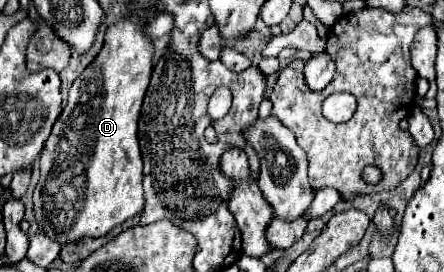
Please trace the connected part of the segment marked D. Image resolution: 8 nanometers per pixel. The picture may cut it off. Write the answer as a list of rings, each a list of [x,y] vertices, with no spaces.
[[[129,17],[123,23],[117,23],[117,25],[113,25],[113,27],[107,29],[103,49],[99,51],[99,55],[95,57],[95,61],[81,73],[81,77],[77,77],[75,83],[71,85],[67,107],[63,109],[63,113],[55,121],[53,131],[51,131],[47,143],[45,143],[43,151],[41,151],[41,159],[39,159],[39,181],[37,181],[35,191],[33,191],[33,211],[35,211],[37,225],[53,241],[59,241],[61,245],[65,245],[65,243],[71,243],[71,241],[79,241],[79,237],[105,237],[113,227],[121,225],[123,221],[127,221],[129,217],[137,215],[143,209],[143,187],[141,187],[143,163],[141,163],[141,151],[139,151],[139,141],[137,141],[137,121],[139,121],[141,103],[143,103],[143,97],[145,97],[145,91],[147,91],[149,79],[151,79],[151,69],[153,69],[151,59],[153,59],[153,43],[143,33],[143,21],[133,21]]]

